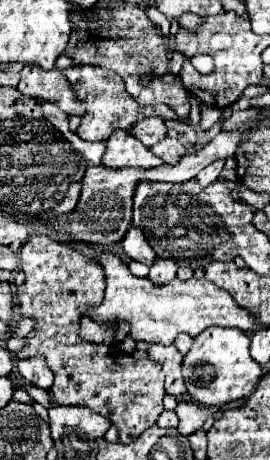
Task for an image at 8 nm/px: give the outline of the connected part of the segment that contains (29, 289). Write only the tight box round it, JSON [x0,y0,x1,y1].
[16,236,166,444]

